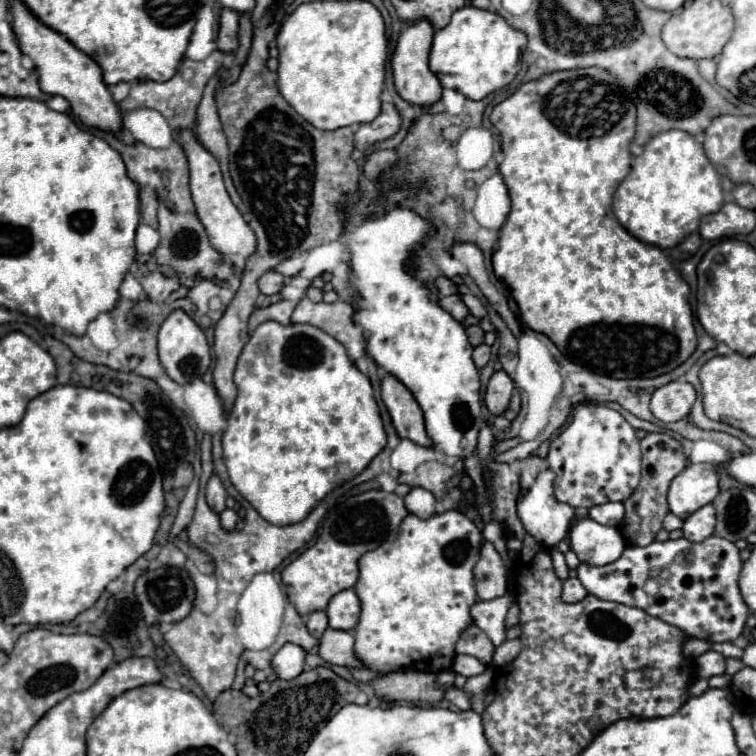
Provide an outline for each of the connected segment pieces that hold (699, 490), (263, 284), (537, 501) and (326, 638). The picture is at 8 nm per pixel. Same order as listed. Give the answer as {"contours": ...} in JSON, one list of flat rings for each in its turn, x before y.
{"contours":[[[689,464,669,486,669,510,681,520,695,510,711,504,719,494,717,470,711,464]],[[269,270,269,272,265,272,263,276,261,276,261,280,259,280,259,290,261,290,261,294,265,294,265,296,273,296,273,294,279,294,281,292,281,288,285,286,285,276,283,274,279,274,279,272,275,272,275,270]],[[549,468,541,470,535,484,529,490,525,490,521,500,517,502,517,516,523,522,525,530,547,548,557,546,569,534,573,520,575,520,575,508,569,504,557,502,555,494,553,494,553,478,555,478,555,474]],[[327,628,321,638,321,644,319,644,319,654,329,664,339,664,339,666,347,666,347,668,367,668,357,658,357,654,353,650,353,642,355,642,355,638,351,632]]]}

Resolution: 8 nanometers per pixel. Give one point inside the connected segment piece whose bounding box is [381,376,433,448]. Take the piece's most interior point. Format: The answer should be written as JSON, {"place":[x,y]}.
{"place":[407,418]}

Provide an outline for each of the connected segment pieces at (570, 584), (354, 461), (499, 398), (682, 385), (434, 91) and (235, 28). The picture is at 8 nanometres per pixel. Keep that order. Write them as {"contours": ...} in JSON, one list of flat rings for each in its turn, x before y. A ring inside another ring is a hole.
{"contours":[[[567,578,567,582,563,582,563,600,565,602,581,602,581,598,585,598,589,592,583,588,583,584,577,578]],[[263,322,253,336,249,338,249,342,245,344,237,368,235,368,235,386,239,390,237,400,229,412,229,420,227,420,227,430,223,432,223,460,229,472,229,478,233,482,233,486,239,490,239,494,251,502,251,506,267,520,273,522,275,526,287,526,293,522,301,522,309,510,313,510,317,506,317,502,321,498,325,498,333,488,337,488,339,484,355,478,357,474,361,474,367,464,385,448,385,432,383,432,383,422,379,416,379,408,377,402,373,398,373,388,371,382,365,374,361,374,351,360,347,358,345,348,331,338,329,334,325,334,323,330,311,326,311,324,289,324,283,326,279,322]],[[499,370,491,376,485,390,485,404,491,414,503,414,507,410,513,388,515,388,515,382,511,380,509,374,505,374,505,370]],[[675,380,653,392,651,412,661,422,677,422,689,416,693,402,695,402,695,388,689,382]],[[417,20,413,24,407,24,405,30,401,30,393,56,391,56,391,68,393,68,393,80,399,96,411,104,419,106,429,106,441,98,441,84,437,76,429,70,429,50,431,50,431,40,433,40,433,24,429,20]],[[223,8,221,18,219,18,219,38,217,38,217,48,223,52,233,52,239,46,239,14,235,10]]]}

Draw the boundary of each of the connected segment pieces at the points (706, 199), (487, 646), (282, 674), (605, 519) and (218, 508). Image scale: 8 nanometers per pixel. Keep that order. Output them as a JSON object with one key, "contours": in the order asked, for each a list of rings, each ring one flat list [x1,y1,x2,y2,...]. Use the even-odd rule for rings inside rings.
{"contours":[[[667,130,645,144,641,156,633,158,631,172,613,196,615,218,635,238,659,248,673,248,697,232,705,214,723,206,719,174,705,158,703,146,683,130]],[[471,624,469,628,465,628,465,630,461,632,457,654,471,654,471,656,479,658,481,662,489,664,491,658,493,658,493,652,495,652,495,648,493,648,491,640,489,640,487,634,485,634,481,628,477,628,475,624]],[[285,644,271,660,271,666,275,670,275,674,283,680,295,678,297,674,301,674,305,670,305,650,301,650,301,646,297,644]],[[607,502,601,506,593,506,589,510,589,518,607,526,619,526,623,516,625,516,625,508,621,502]],[[211,474,211,478,209,478,209,482,207,482,207,492,205,492,205,496,207,496,207,504,211,506,211,510,213,512,223,512,225,510,225,500,227,500,227,492,225,492,225,488,223,488,223,482,221,482,221,478,217,476,217,474]]]}

